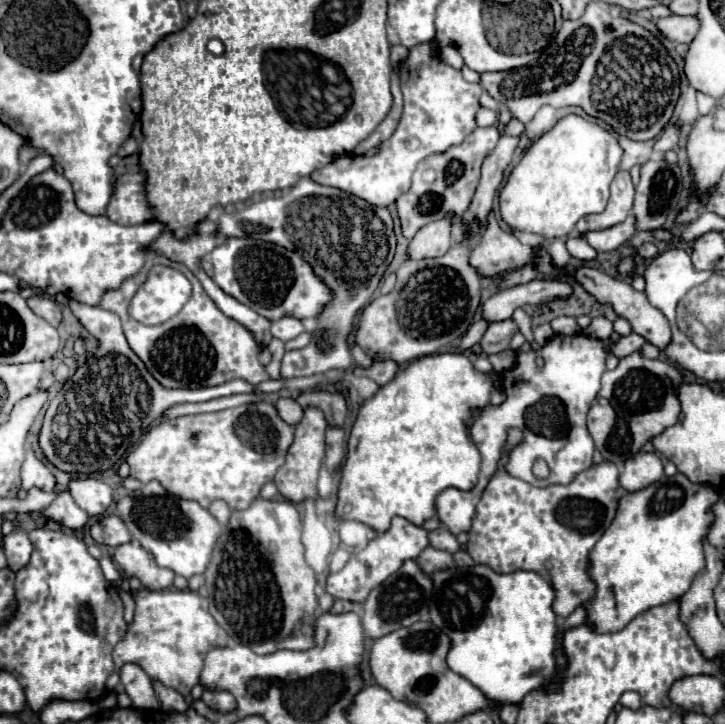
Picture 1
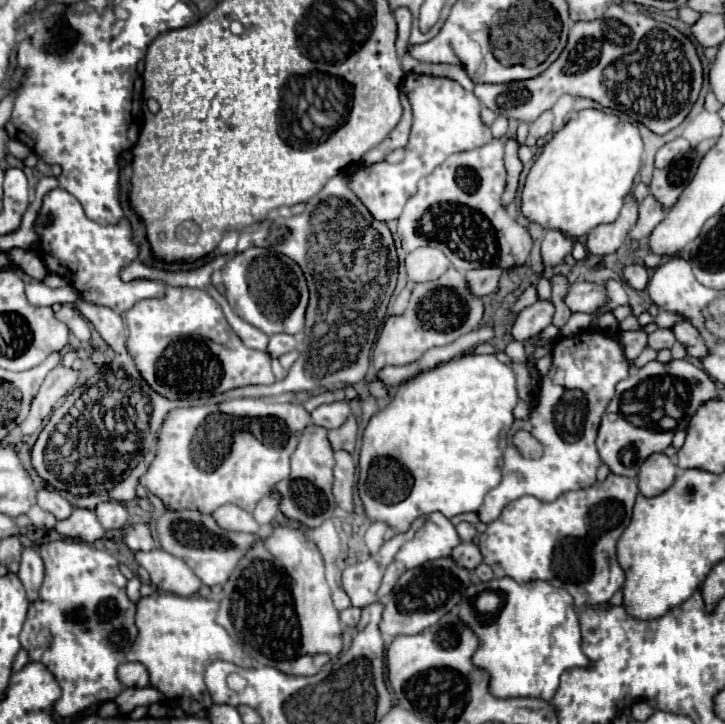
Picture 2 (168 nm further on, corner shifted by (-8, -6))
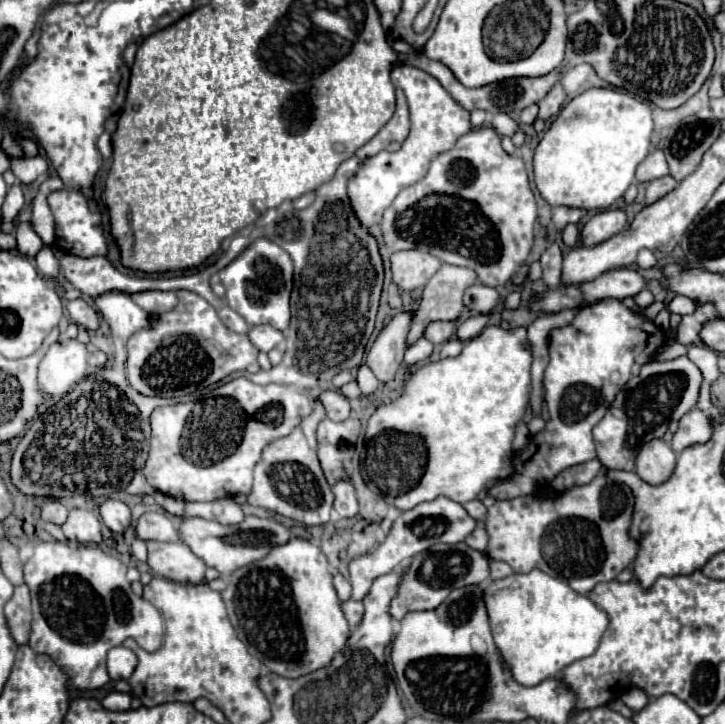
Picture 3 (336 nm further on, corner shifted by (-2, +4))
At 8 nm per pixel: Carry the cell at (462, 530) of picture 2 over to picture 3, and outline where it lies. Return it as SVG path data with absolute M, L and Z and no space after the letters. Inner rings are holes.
M470 500L470 502L464 504L464 508L470 512L470 516L474 516L480 522L486 518L486 512L488 512L488 508L484 506L482 500Z

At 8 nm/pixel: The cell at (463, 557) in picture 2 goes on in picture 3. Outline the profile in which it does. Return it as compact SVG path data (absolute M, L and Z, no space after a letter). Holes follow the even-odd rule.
M480 524L466 540L464 540L466 544L470 544L474 550L480 550L480 552L484 552L486 550L486 546L488 546L488 534L486 534L486 528Z

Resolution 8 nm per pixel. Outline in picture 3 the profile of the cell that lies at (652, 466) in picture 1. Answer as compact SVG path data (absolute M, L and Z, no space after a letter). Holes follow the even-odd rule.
M664 440L646 442L636 456L636 474L648 484L662 484L676 466L676 454Z

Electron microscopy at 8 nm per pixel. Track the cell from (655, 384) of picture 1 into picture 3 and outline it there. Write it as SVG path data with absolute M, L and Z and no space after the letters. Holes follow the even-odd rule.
M680 356L670 362L652 360L644 364L640 376L630 378L630 382L618 392L616 400L610 404L606 416L594 428L594 442L602 466L612 470L634 470L634 460L642 444L664 436L676 408L680 420L696 406L700 384L702 372L688 356Z

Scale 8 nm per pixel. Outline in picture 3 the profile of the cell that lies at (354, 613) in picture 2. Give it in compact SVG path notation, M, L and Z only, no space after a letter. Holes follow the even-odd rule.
M346 600L342 604L342 610L344 610L344 614L346 614L348 622L350 622L350 628L354 630L360 624L362 616L364 616L364 604L362 602L356 602L356 600Z

